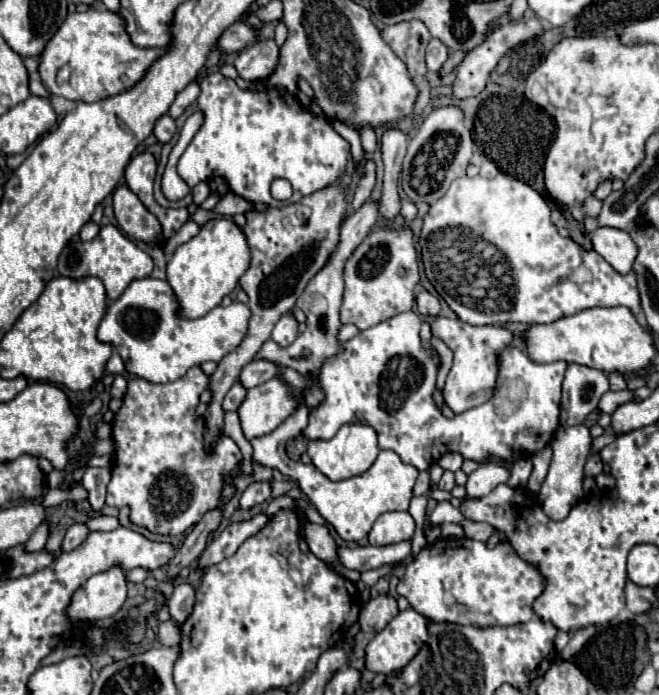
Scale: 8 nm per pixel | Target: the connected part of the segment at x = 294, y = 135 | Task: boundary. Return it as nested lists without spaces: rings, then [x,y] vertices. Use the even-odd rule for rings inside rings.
[[[211,72],[201,80],[199,98],[177,118],[175,136],[163,144],[155,176],[155,200],[163,208],[183,208],[191,204],[191,194],[179,202],[165,200],[161,192],[161,174],[185,120],[195,110],[203,112],[205,120],[177,164],[177,174],[187,182],[189,188],[211,178],[223,178],[237,196],[253,204],[262,202],[273,208],[281,208],[329,184],[335,184],[345,174],[349,142],[333,130],[325,116],[317,116],[301,106],[293,94],[279,92],[277,88],[241,90],[235,80],[229,80],[219,72]],[[275,178],[285,178],[291,182],[293,195],[288,201],[280,202],[271,196],[269,186]]]

